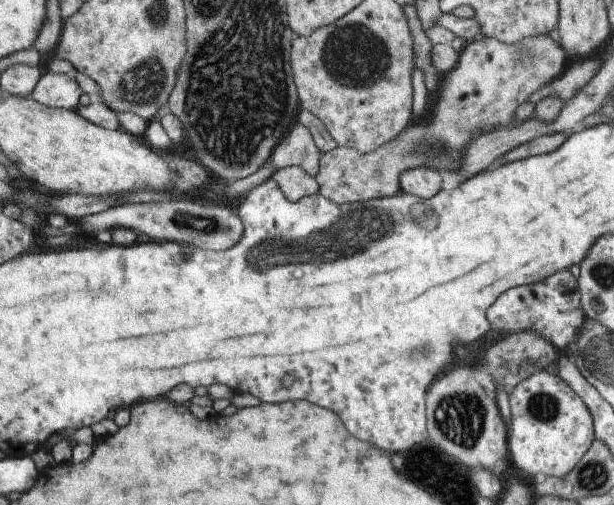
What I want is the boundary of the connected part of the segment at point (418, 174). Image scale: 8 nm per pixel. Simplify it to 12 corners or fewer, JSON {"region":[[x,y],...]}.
{"region":[[416,168],[401,176],[402,192],[431,200],[441,192],[438,170]]}

